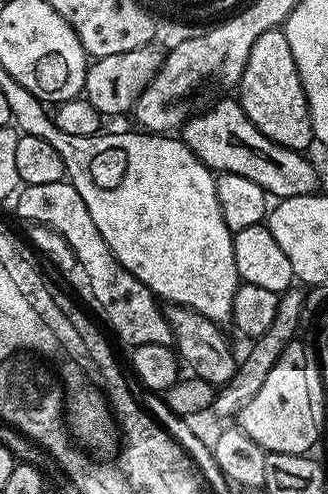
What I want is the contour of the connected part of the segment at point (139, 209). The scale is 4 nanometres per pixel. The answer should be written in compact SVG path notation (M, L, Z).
M99 131L93 137L81 138L82 161L66 161L66 177L71 185L80 191L80 199L84 199L84 207L88 207L88 215L92 215L92 223L96 223L96 231L104 235L104 243L112 251L112 255L135 277L140 283L154 292L154 296L171 305L183 305L208 319L219 323L226 323L234 316L234 301L240 296L240 278L236 271L236 255L234 254L234 234L224 223L224 215L220 211L220 203L216 199L215 174L192 151L191 146L184 140L177 141L177 136L161 133L106 133Z

